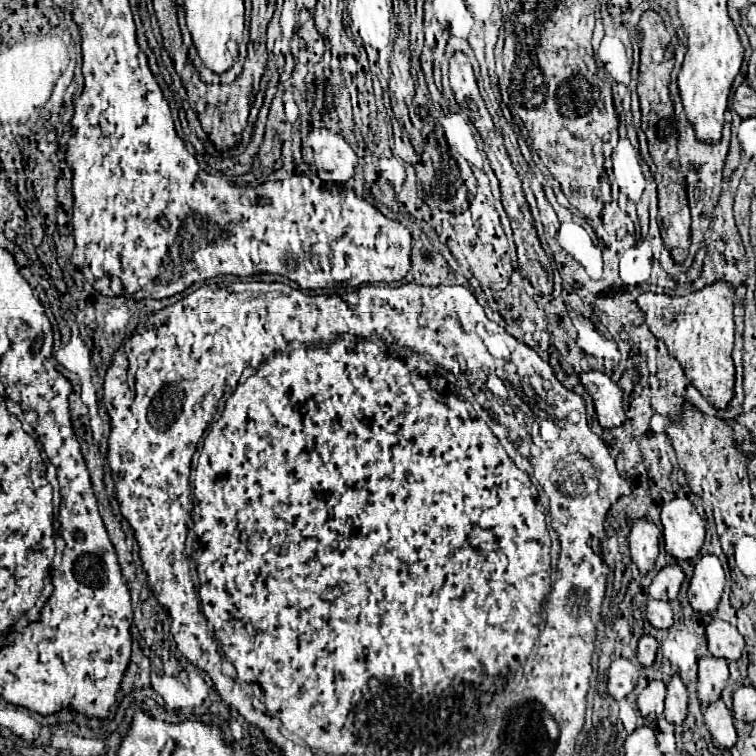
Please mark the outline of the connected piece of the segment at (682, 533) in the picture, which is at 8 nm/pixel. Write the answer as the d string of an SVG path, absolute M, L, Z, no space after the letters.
M675 498L661 510L665 550L677 560L691 560L705 542L705 520L687 498Z

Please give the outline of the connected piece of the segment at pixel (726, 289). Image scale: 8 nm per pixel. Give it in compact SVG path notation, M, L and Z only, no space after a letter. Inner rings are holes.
M715 282L701 292L683 298L651 296L651 292L637 298L637 306L643 310L645 324L651 334L667 346L669 354L681 364L685 376L701 392L701 396L721 410L725 410L735 396L735 366L731 360L735 334L733 296L735 294L727 282Z

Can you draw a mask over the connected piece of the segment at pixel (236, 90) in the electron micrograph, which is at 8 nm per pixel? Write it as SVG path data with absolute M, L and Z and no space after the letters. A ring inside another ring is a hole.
M243 70L243 74L229 86L223 84L207 84L207 96L201 96L201 100L195 104L195 112L201 120L203 130L207 132L209 140L215 144L217 150L225 152L233 146L237 146L237 142L241 140L241 134L245 130L247 118L249 118L249 110L253 106L255 100L255 92L253 92L253 74L251 70Z

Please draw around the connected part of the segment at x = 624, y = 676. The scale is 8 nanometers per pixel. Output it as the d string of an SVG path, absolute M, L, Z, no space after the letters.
M617 658L607 674L607 692L613 700L621 700L629 692L633 692L637 680L639 680L639 668L627 658Z

